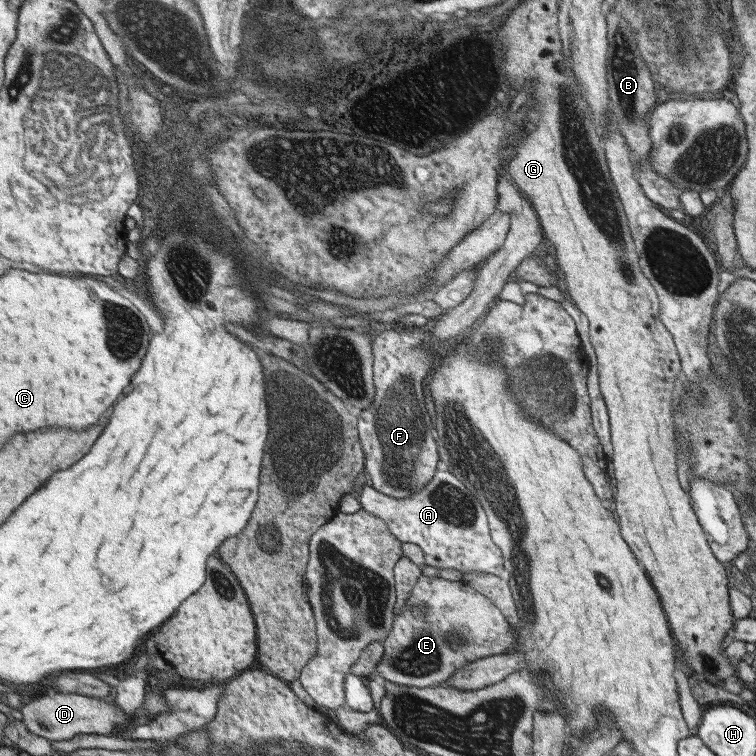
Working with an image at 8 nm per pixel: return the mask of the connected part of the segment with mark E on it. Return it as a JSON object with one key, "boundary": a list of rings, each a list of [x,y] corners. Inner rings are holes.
{"boundary":[[[419,575],[411,587],[399,614],[393,613],[393,625],[387,639],[383,639],[383,655],[375,665],[373,677],[379,681],[398,683],[401,686],[435,687],[450,680],[455,669],[483,656],[500,655],[505,648],[471,648],[471,646],[505,646],[513,644],[513,632],[507,626],[506,616],[486,597],[461,581]],[[450,638],[457,638],[451,643]]]}

